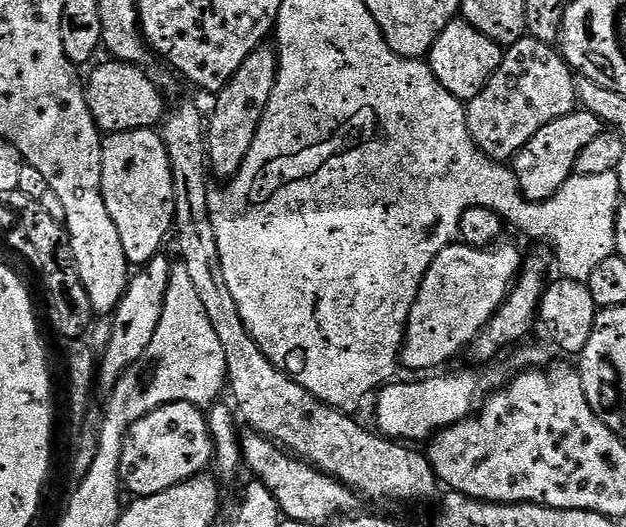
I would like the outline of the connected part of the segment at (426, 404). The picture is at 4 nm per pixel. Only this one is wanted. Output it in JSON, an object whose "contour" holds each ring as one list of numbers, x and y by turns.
{"contour":[[449,373,446,377,441,375,429,375,426,381,405,381,402,385,389,383,376,394,377,397,377,425,384,436,402,443,414,443,413,441,428,442,433,434,446,429,448,425,454,425,470,416,478,408,479,402,486,396,485,381,477,373]]}

